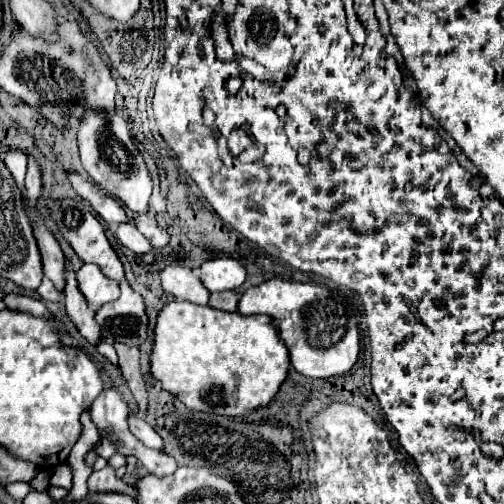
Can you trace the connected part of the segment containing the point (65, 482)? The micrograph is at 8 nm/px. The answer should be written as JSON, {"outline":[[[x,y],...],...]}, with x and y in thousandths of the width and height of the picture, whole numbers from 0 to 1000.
{"outline":[[[115,923],[115,927],[103,935],[99,958],[103,958],[103,962],[115,962],[115,966],[127,966],[131,974],[139,974],[139,970],[143,970],[143,935],[135,931],[135,923]]]}

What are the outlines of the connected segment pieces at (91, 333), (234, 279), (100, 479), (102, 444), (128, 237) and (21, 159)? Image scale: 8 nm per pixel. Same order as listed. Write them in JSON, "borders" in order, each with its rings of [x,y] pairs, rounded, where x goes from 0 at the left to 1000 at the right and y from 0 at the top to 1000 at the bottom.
{"borders":[[[[131,514],[127,522],[127,550],[131,550],[131,565],[127,565],[127,585],[131,585],[131,617],[143,633],[143,641],[155,649],[155,657],[163,661],[167,673],[175,673],[183,685],[194,685],[198,677],[198,649],[190,645],[190,617],[179,613],[171,589],[159,581],[155,573],[155,558],[151,558],[151,538],[143,530],[143,522]]],[[[433,510],[397,530],[397,554],[417,581],[472,573],[488,558],[488,534],[460,510]]],[[[210,923],[198,935],[187,935],[175,946],[175,970],[179,974],[238,974],[238,978],[254,978],[254,982],[270,986],[270,974],[262,974],[262,962],[234,950],[230,931],[218,923]]],[[[202,869],[187,891],[194,903],[210,913],[232,897],[228,879],[212,869]]],[[[242,442],[234,454],[230,454],[230,470],[234,478],[254,490],[258,498],[266,502],[294,502],[302,498],[306,490],[298,486],[298,478],[262,446],[262,442]]],[[[42,300],[18,302],[8,321],[34,365],[48,373],[48,357],[54,341],[54,310]]]]}

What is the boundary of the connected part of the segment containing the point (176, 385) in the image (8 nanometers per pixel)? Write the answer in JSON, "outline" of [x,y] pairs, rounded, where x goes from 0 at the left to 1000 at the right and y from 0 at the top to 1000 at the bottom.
{"outline":[[[333,601],[306,657],[302,744],[373,812],[433,823],[492,823],[528,808],[571,748],[575,700],[532,625],[476,625],[385,605]]]}

